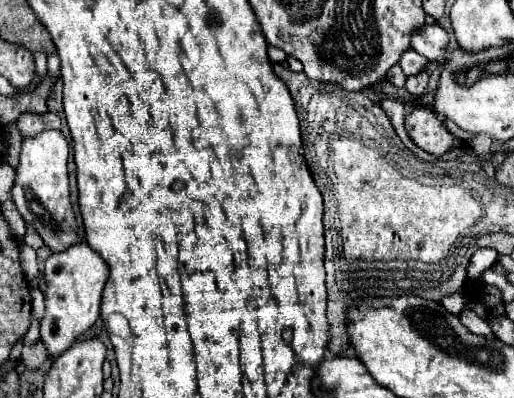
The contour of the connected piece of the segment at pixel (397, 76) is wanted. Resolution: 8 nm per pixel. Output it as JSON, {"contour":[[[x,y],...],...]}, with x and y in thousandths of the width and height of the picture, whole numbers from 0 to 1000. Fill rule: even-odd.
{"contour":[[[770,161],[770,166],[763,166],[763,176],[755,176],[751,201],[755,201],[759,211],[767,211],[770,221],[782,221],[782,216],[786,216],[786,206],[790,206],[790,186],[786,186],[786,181],[782,181],[782,171]]]}

